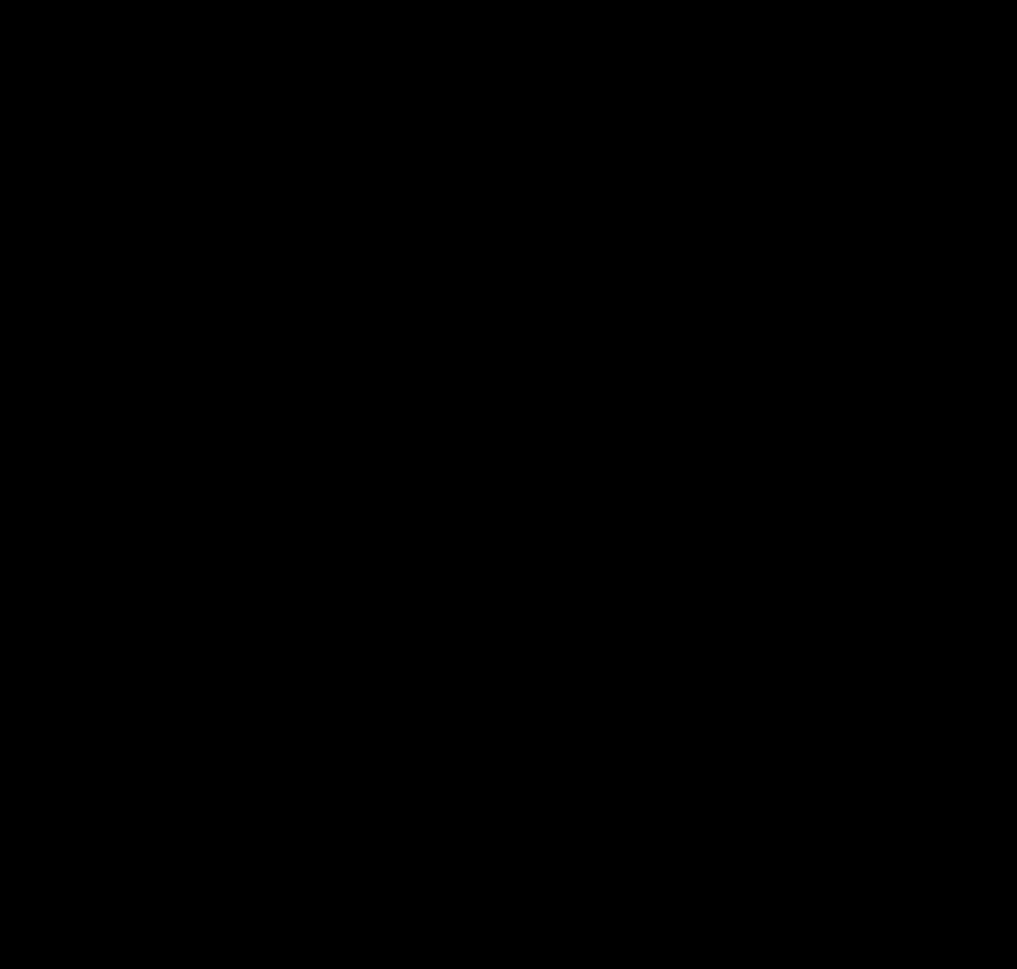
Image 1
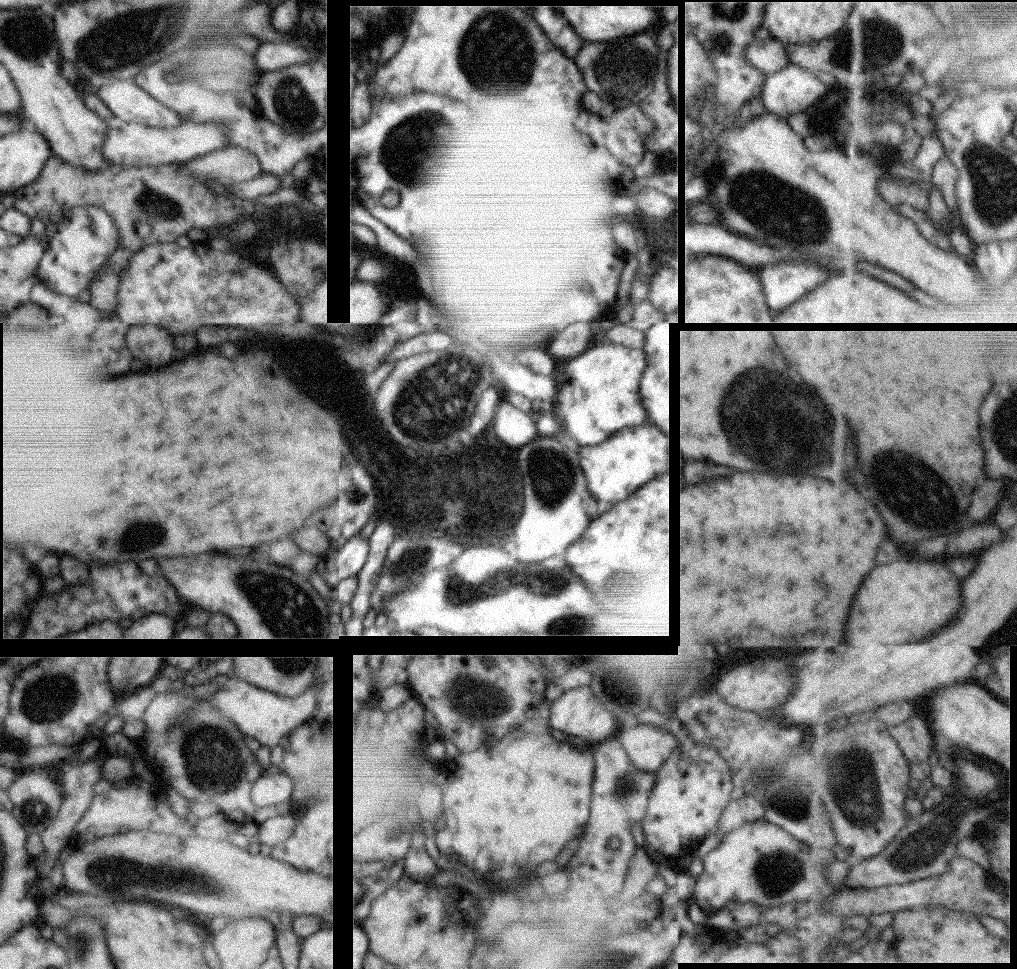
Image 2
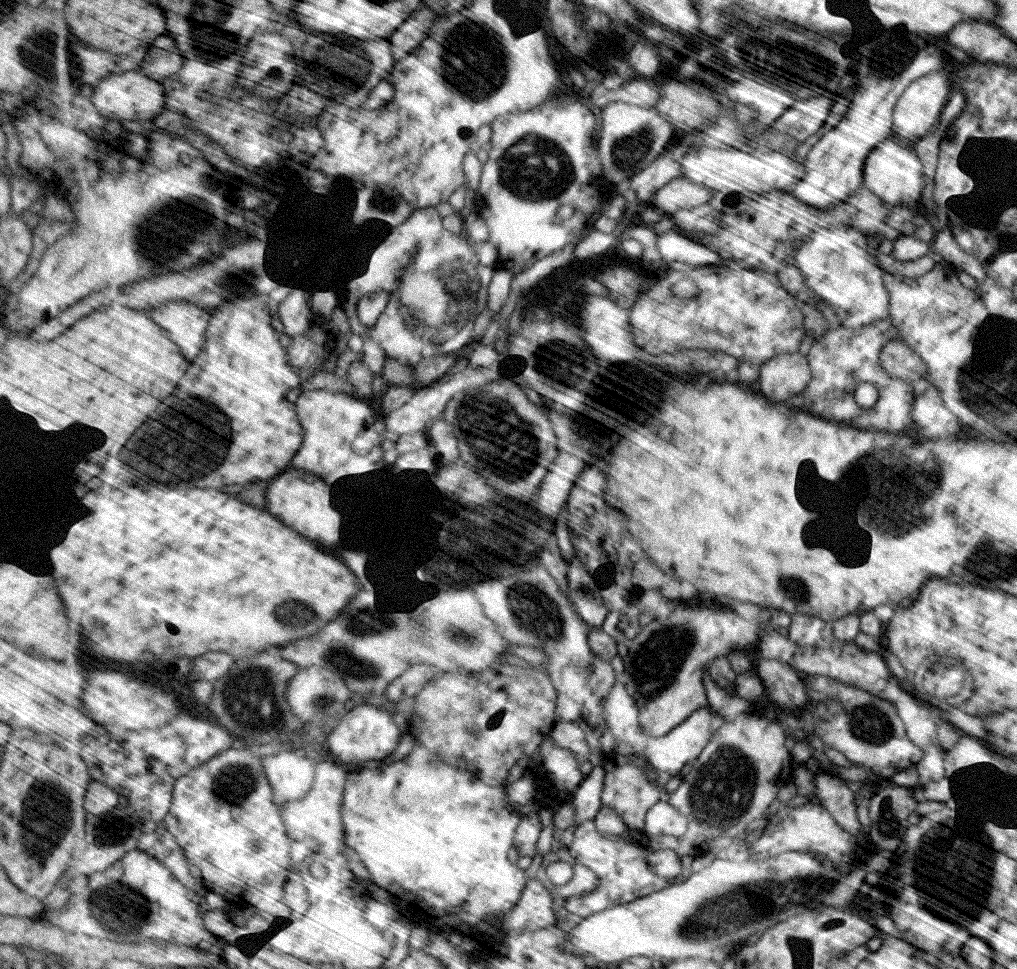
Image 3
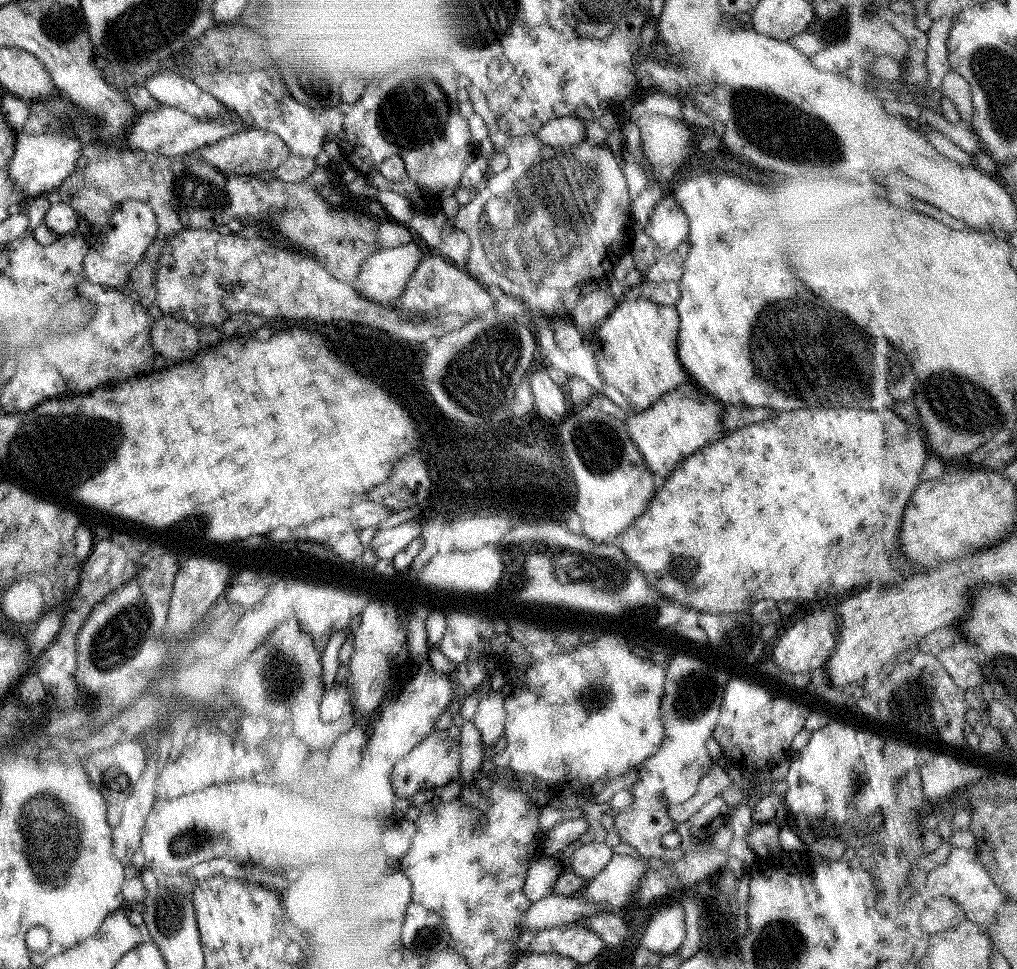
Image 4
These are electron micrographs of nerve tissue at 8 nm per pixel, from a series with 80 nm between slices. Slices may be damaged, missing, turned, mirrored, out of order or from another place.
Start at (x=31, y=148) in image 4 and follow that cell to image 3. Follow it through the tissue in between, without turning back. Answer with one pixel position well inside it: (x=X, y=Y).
(x=894, y=172)

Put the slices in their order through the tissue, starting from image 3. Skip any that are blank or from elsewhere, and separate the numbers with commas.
3, 2, 4

